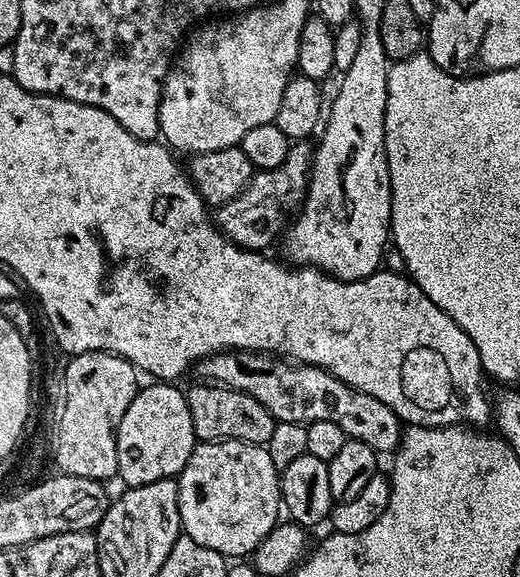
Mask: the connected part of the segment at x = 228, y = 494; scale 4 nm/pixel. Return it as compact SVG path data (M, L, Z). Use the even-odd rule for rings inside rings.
M237 440L199 442L177 481L182 533L228 559L250 555L280 521L279 471L266 446Z

